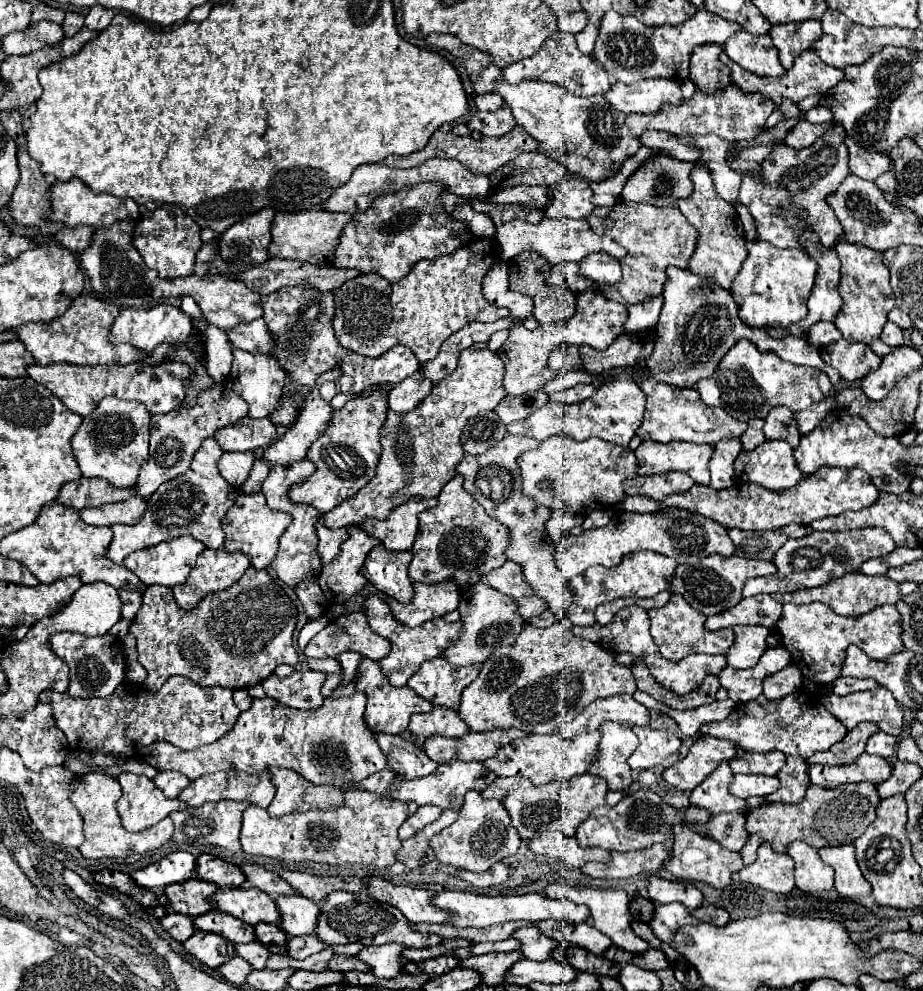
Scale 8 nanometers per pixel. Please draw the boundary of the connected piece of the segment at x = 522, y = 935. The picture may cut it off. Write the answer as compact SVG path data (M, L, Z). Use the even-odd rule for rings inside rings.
M525 926L525 928L517 928L513 932L513 938L517 938L521 942L519 952L527 958L527 960L545 960L551 956L551 952L555 950L555 946L559 946L557 942L553 942L553 938L547 938L545 934L541 934L537 928L533 926Z

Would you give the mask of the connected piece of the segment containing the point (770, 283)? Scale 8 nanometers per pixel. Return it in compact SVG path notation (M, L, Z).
M747 242L747 250L749 256L743 262L741 272L737 274L737 278L731 284L731 294L739 306L739 318L749 324L749 326L757 326L757 328L765 328L765 326L789 326L793 322L799 322L801 318L807 316L807 298L815 286L815 276L817 276L817 262L813 258L809 258L809 254L805 254L803 250L797 248L787 248L781 250L769 242Z

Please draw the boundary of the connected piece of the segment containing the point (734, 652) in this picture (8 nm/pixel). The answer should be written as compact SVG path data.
M737 625L732 628L735 632L735 642L727 652L729 666L733 668L753 668L767 649L770 630L763 626Z

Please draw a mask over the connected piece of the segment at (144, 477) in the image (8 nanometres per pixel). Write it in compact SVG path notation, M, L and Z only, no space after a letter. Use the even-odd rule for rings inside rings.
M221 382L213 390L205 390L199 396L199 404L189 410L173 410L167 414L153 414L151 416L151 448L149 448L149 462L139 472L137 496L149 498L163 482L169 482L173 476L179 476L189 470L191 458L195 456L201 442L213 436L217 430L235 424L237 420L247 416L247 402L237 396L225 382Z

